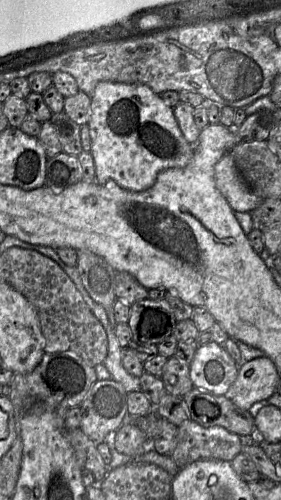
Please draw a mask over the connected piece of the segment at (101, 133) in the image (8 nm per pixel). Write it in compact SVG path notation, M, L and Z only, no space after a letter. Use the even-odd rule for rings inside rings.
M99 82L91 97L87 125L98 184L113 180L122 189L144 191L154 185L161 171L183 168L193 157L194 145L184 138L173 108L144 84Z

